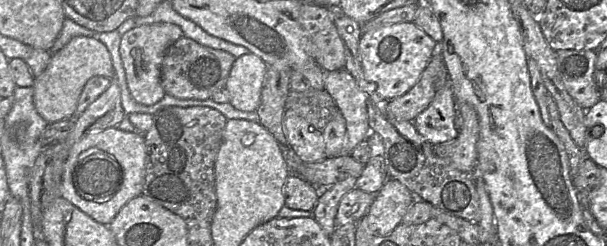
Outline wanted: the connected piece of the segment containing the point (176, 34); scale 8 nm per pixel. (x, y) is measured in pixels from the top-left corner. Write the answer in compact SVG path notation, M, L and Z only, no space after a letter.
M154 23L137 26L121 36L120 56L125 68L129 91L140 104L153 105L166 94L161 83L161 67L168 48L183 36L178 25Z

